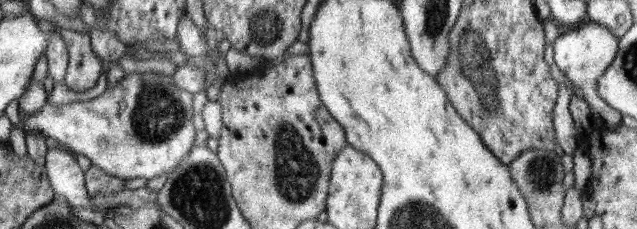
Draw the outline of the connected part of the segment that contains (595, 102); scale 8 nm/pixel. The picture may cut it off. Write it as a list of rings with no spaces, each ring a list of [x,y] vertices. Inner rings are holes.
[[[587,21],[587,23],[577,25],[577,29],[571,29],[563,35],[559,35],[551,47],[553,49],[553,61],[555,61],[557,69],[575,87],[575,93],[579,93],[583,97],[583,101],[587,103],[587,107],[593,115],[593,121],[603,123],[607,129],[621,127],[621,115],[613,107],[603,103],[603,99],[597,95],[595,87],[597,87],[597,77],[601,77],[605,73],[605,69],[611,67],[611,63],[617,55],[617,47],[619,47],[617,41],[619,39],[607,27],[593,23],[593,21]]]

